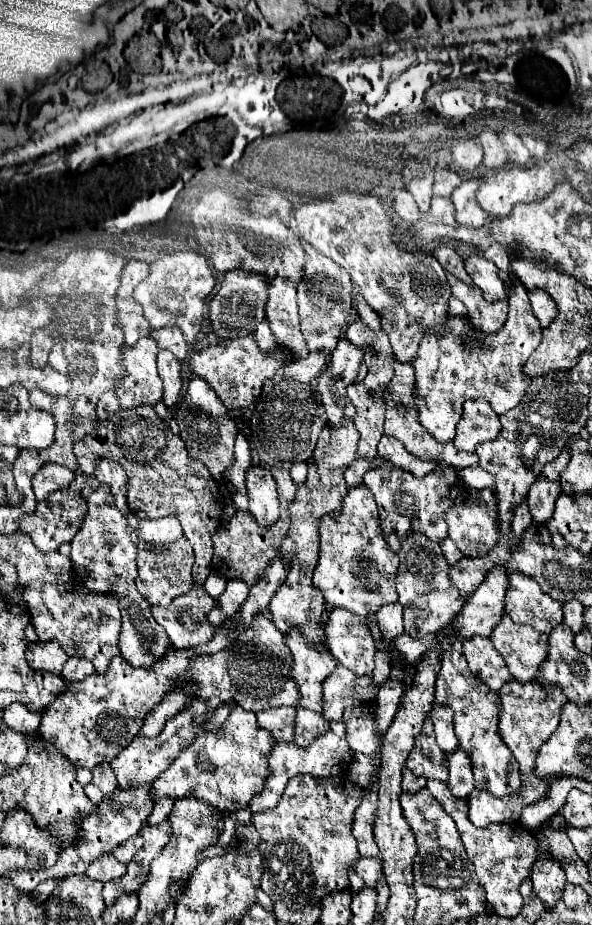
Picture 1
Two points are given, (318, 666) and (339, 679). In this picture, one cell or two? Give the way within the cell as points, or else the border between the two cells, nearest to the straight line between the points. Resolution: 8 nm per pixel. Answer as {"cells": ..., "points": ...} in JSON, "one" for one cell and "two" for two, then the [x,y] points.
{"cells":"two","points":[[321,713],[321,683],[330,674],[332,674],[332,672],[336,670],[337,667],[340,666]]}

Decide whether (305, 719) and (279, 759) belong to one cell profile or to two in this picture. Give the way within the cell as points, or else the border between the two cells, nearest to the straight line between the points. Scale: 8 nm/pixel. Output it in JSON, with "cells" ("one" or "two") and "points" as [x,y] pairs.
{"cells":"two","points":[[294,741],[302,748],[310,746],[312,742],[316,741],[316,738],[330,731],[330,724]]}

